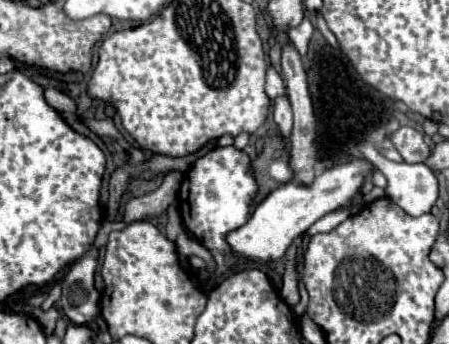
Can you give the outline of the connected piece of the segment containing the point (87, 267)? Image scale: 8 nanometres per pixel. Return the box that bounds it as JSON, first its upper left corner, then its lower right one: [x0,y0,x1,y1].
[60,247,100,325]

